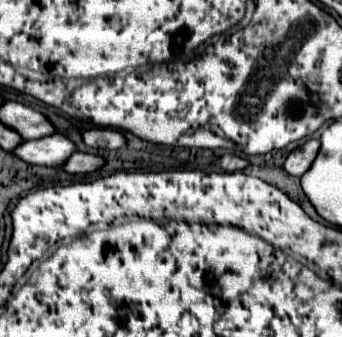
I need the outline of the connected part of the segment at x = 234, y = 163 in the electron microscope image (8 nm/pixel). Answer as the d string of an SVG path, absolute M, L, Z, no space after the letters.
M222 155L220 165L224 171L242 171L248 167L248 161L238 157L238 155Z

